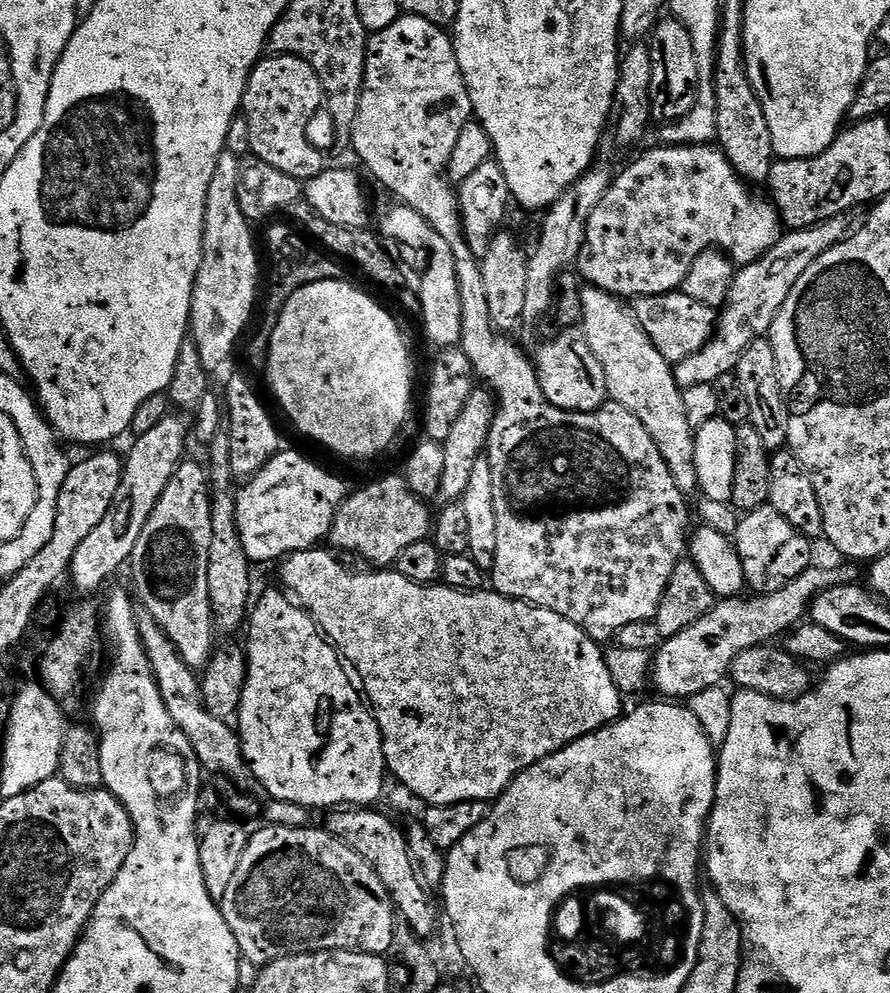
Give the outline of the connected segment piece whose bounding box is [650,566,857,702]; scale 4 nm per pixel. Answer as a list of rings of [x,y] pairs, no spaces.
[[[809,566],[805,572],[798,574],[782,590],[763,594],[741,594],[717,599],[708,613],[694,626],[686,626],[682,634],[667,637],[660,647],[655,649],[652,658],[651,687],[661,692],[661,697],[687,701],[694,694],[702,694],[702,690],[714,688],[725,683],[732,671],[734,658],[742,654],[742,650],[756,648],[760,644],[768,644],[777,636],[796,627],[809,615],[812,598],[822,590],[833,588],[836,584],[850,584],[857,579],[852,568],[816,568]]]

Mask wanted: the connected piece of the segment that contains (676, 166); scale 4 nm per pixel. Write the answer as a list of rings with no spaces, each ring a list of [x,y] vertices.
[[[670,144],[652,148],[649,152],[644,152],[624,173],[617,175],[602,202],[594,206],[594,214],[590,214],[590,222],[586,226],[584,241],[580,247],[580,252],[576,259],[576,270],[581,281],[587,282],[595,288],[601,288],[604,292],[611,292],[612,295],[621,298],[635,298],[637,296],[653,296],[654,294],[666,294],[667,292],[677,291],[683,285],[684,278],[694,258],[702,252],[719,250],[732,261],[733,265],[743,266],[752,264],[761,256],[764,256],[776,244],[782,235],[782,221],[780,213],[776,211],[776,205],[771,199],[755,196],[753,189],[745,181],[741,180],[740,175],[730,166],[726,154],[720,151],[719,147],[712,144]]]

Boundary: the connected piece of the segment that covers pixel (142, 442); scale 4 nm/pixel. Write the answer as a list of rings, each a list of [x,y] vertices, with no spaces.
[[[169,414],[153,426],[146,434],[135,437],[131,442],[132,449],[128,456],[123,457],[124,469],[122,482],[118,485],[118,494],[114,494],[114,502],[110,510],[106,510],[106,518],[98,522],[95,530],[84,539],[82,546],[72,559],[70,581],[80,594],[92,594],[95,588],[100,588],[120,567],[127,565],[134,554],[134,546],[138,546],[138,538],[150,522],[150,514],[154,514],[154,506],[158,506],[158,498],[162,498],[162,490],[170,482],[170,478],[178,470],[185,459],[184,447],[190,443],[190,424],[180,414]]]

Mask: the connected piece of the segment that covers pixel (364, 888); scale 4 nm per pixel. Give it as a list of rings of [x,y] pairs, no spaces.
[[[263,826],[251,833],[226,894],[218,901],[226,926],[234,934],[241,957],[257,966],[285,954],[331,952],[351,948],[357,952],[388,954],[398,927],[398,913],[386,886],[373,868],[348,844],[323,827]]]

